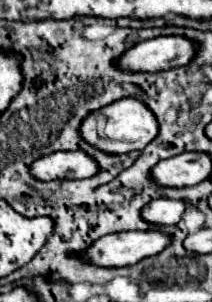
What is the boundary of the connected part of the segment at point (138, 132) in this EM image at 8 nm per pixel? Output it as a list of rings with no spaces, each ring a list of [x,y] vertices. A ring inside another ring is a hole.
[[[120,99],[112,105],[106,105],[104,109],[92,111],[84,121],[80,123],[80,137],[84,137],[86,143],[92,147],[110,153],[110,155],[122,155],[130,151],[144,149],[154,137],[158,135],[158,121],[154,119],[152,111],[138,99]]]

